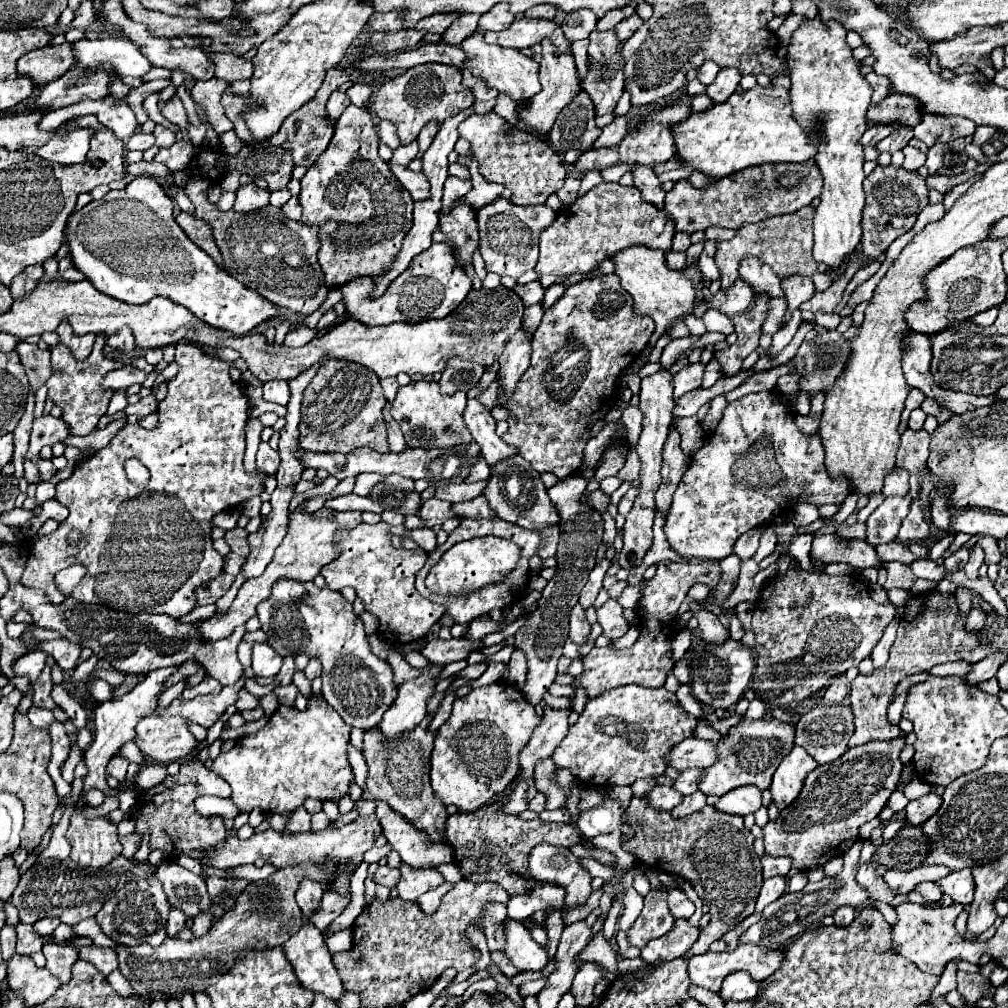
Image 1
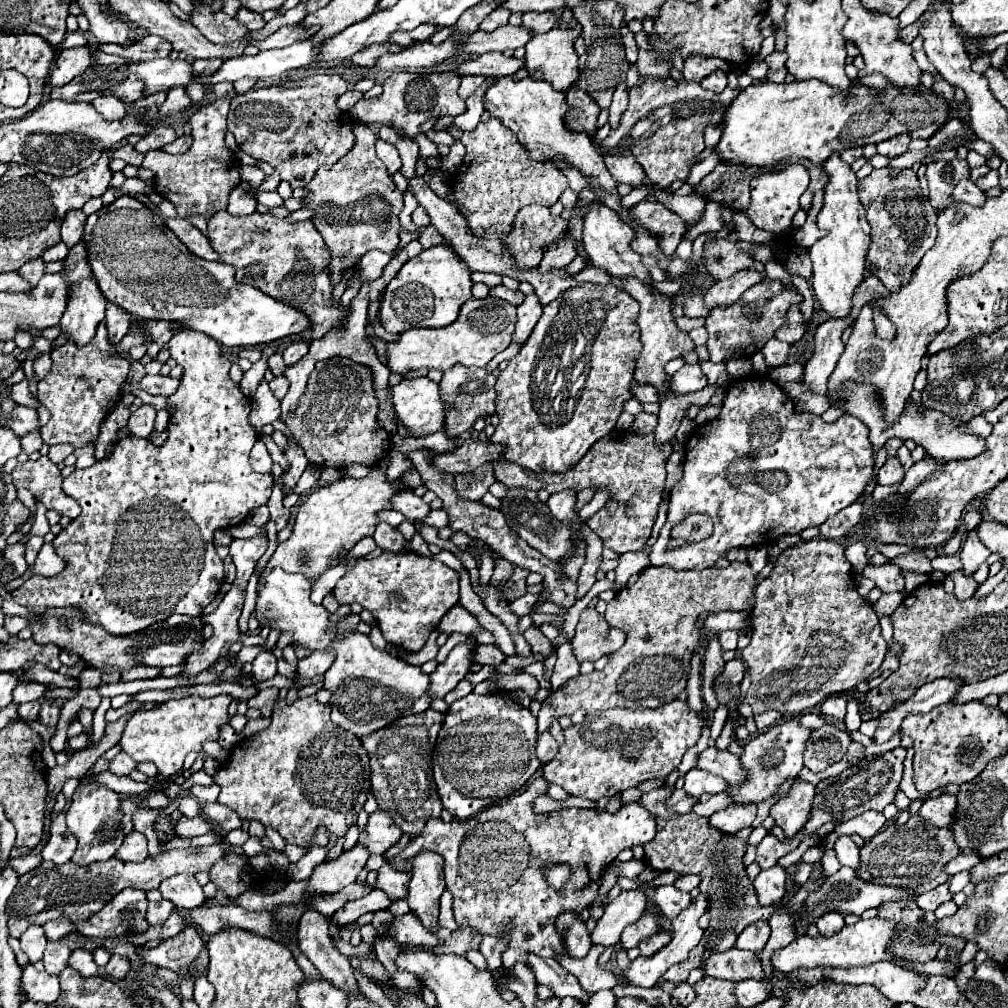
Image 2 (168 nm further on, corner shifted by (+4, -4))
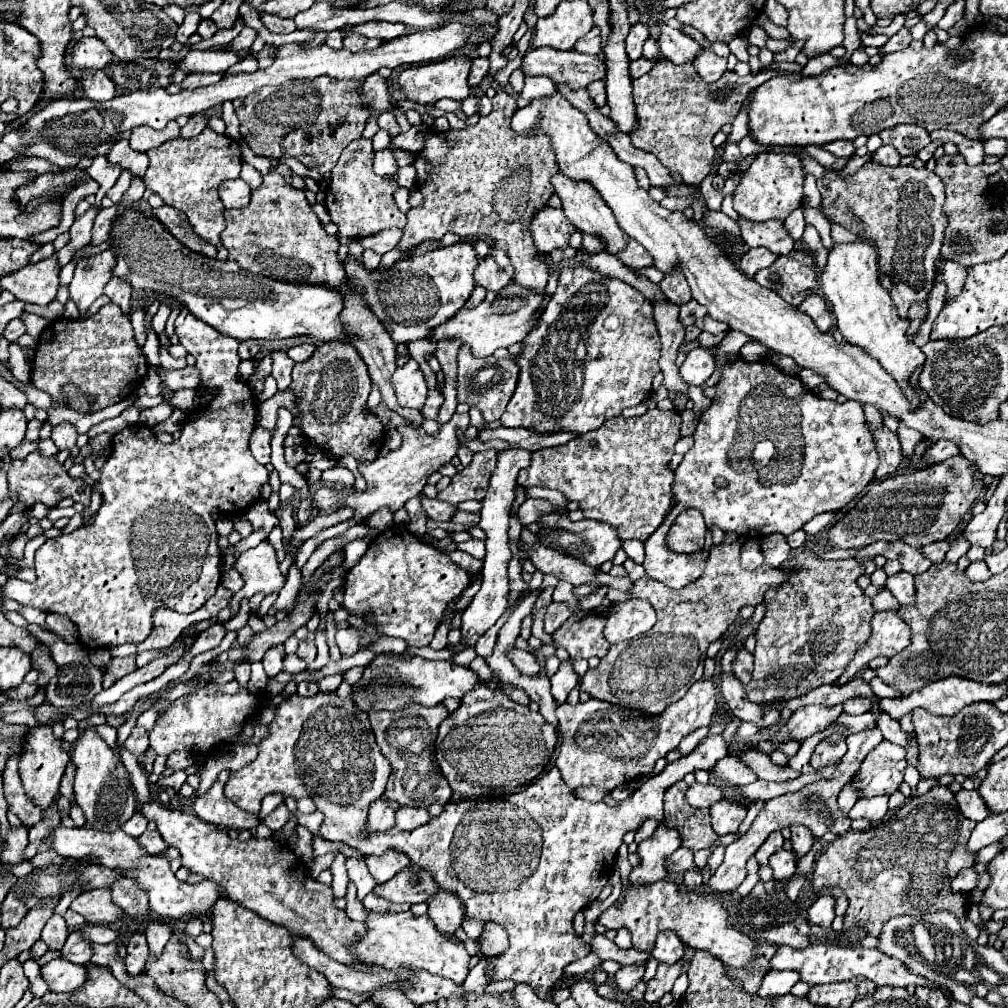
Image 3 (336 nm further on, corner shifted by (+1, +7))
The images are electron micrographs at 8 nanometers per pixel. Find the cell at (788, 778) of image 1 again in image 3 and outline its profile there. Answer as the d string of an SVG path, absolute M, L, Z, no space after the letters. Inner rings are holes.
M791 826L791 846L797 856L805 856L813 846L813 834L807 826Z

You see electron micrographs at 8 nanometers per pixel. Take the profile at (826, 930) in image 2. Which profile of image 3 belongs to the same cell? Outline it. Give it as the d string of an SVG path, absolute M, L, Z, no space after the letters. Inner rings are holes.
M821 894L813 906L807 910L809 922L819 924L823 928L829 928L833 918L835 918L835 898L831 894Z

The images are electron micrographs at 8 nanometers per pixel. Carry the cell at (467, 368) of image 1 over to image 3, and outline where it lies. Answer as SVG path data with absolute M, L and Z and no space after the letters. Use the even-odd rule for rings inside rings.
M461 346L457 354L459 370L457 370L457 400L465 402L469 406L475 406L481 410L483 418L487 422L495 422L505 412L505 406L509 398L513 396L513 390L517 388L519 378L519 366L515 358L501 358L501 362L495 356L489 358L473 358L469 346Z

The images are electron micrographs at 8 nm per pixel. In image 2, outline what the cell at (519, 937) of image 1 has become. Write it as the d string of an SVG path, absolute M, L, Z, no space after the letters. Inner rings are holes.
M530 953L528 965L536 977L536 983L542 983L554 991L556 997L576 997L582 1003L588 1003L590 995L580 987L578 979L570 975L556 959L544 959Z

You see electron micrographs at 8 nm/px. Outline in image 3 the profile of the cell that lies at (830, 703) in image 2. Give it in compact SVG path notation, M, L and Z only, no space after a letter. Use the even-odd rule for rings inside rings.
M851 698L845 702L845 712L847 714L865 714L871 710L871 702L867 698Z

